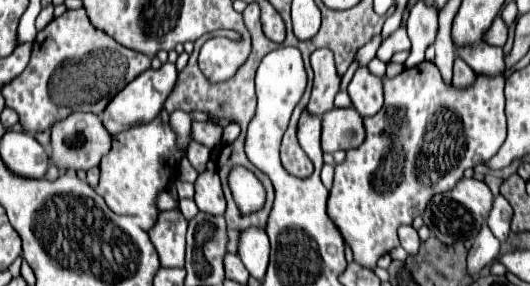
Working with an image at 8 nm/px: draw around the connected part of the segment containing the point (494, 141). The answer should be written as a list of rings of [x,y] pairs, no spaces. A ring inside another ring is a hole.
[[[423,61],[393,79],[383,75],[381,81],[385,103],[377,115],[363,117],[365,141],[359,147],[349,149],[347,159],[341,165],[335,165],[335,181],[327,201],[329,219],[339,229],[345,245],[351,247],[355,263],[367,269],[373,269],[381,255],[399,245],[399,225],[409,225],[413,217],[425,209],[433,195],[449,191],[457,179],[463,177],[465,169],[489,161],[505,141],[503,75],[477,75],[469,89],[457,89],[455,85],[443,81],[433,63]]]

